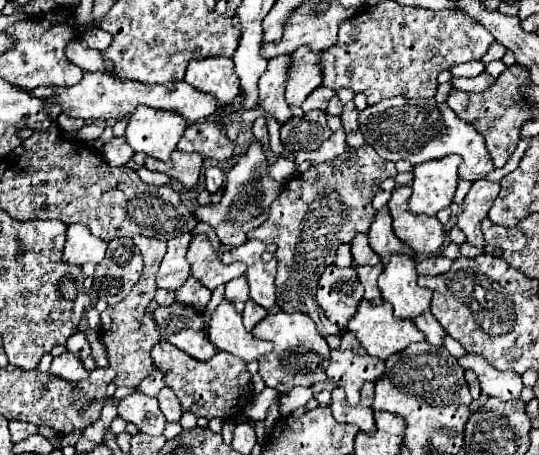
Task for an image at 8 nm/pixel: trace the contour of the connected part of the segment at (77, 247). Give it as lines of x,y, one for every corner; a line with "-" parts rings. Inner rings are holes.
70,224
66,230
66,244
62,252
64,264
86,264
86,262
100,262
106,254
106,242
90,234
90,230
82,224

